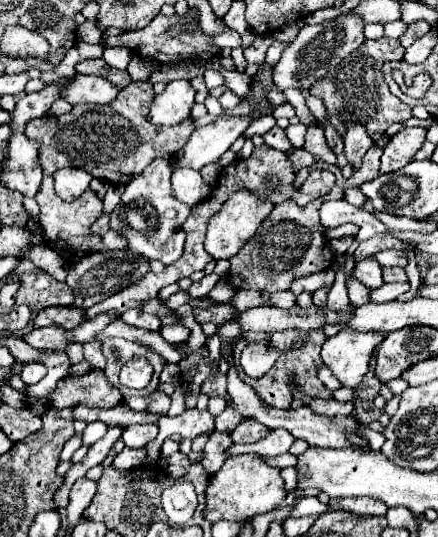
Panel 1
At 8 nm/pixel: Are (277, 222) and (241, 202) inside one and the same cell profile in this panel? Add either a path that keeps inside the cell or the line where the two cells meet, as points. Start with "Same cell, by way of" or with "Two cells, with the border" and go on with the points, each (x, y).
Two cells, with the border (230, 260), (257, 233), (258, 227), (260, 227), (264, 219), (268, 218), (274, 206)

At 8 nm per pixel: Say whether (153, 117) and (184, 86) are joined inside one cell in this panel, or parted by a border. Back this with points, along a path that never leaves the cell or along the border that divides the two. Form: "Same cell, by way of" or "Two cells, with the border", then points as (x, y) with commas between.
Same cell, by way of (168, 102)

